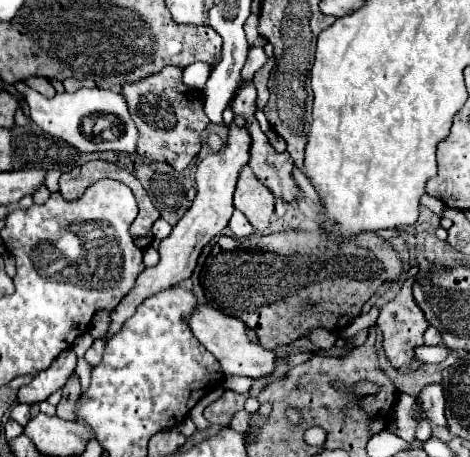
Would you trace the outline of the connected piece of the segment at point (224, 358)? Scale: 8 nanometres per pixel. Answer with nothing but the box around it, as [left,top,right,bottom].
[188,305,278,379]

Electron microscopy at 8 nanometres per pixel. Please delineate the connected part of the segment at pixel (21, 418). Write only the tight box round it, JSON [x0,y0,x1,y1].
[10,405,30,425]

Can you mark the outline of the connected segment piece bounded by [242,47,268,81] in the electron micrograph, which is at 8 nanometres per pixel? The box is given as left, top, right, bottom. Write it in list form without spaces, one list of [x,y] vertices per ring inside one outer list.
[[[250,47],[246,65],[242,67],[242,79],[244,79],[244,81],[252,81],[254,73],[256,73],[266,61],[268,61],[268,57],[264,55],[264,49],[262,49],[262,47]]]

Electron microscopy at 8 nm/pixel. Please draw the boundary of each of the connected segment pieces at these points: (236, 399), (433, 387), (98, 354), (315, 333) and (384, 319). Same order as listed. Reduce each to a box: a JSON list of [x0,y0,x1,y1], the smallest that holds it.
[[204,391,248,427],[418,383,446,425],[84,339,105,365],[306,329,336,351],[378,281,428,369]]

